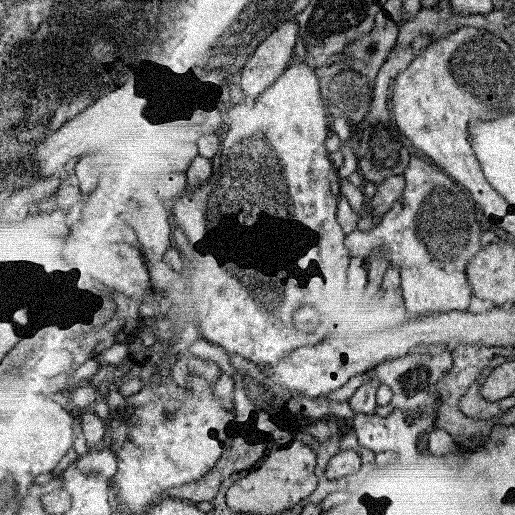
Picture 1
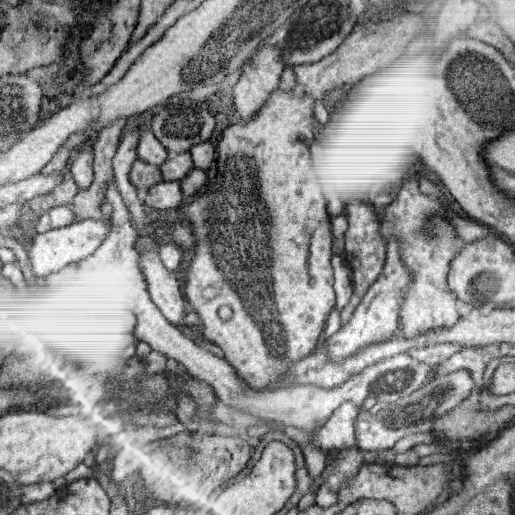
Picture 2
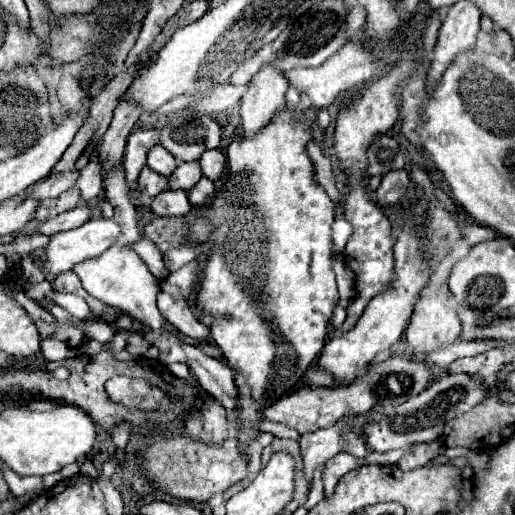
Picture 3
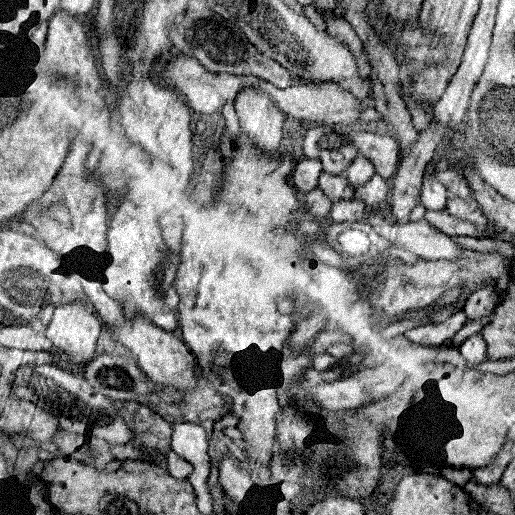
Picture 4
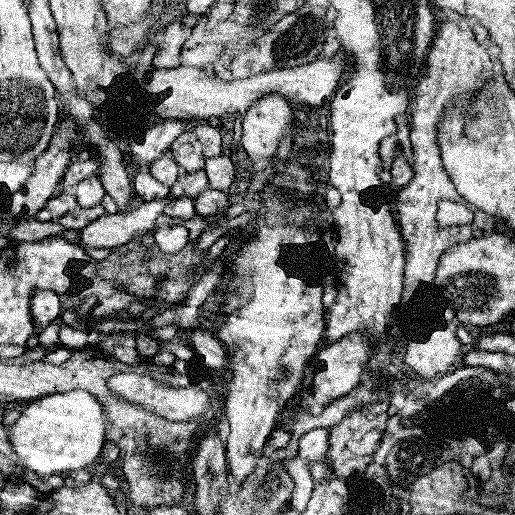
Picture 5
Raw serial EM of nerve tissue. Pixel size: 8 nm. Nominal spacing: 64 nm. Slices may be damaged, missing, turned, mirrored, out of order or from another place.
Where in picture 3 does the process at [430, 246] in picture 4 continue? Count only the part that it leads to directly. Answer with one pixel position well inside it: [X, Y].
[65, 250]

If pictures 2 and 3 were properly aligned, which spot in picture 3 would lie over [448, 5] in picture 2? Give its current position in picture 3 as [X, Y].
[453, 10]

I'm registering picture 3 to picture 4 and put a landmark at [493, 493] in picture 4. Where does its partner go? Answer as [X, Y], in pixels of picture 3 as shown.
[12, 499]

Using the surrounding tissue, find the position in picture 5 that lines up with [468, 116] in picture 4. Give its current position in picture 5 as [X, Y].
[55, 110]

